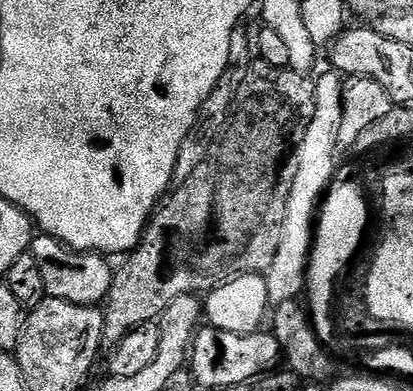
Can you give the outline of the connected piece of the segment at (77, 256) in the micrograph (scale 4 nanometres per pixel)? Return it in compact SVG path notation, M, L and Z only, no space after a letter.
M44 232L34 237L31 252L39 263L39 273L43 276L43 288L51 298L65 298L71 304L80 306L97 306L104 303L109 294L114 267L109 266L106 255L87 250L72 250L58 238Z

